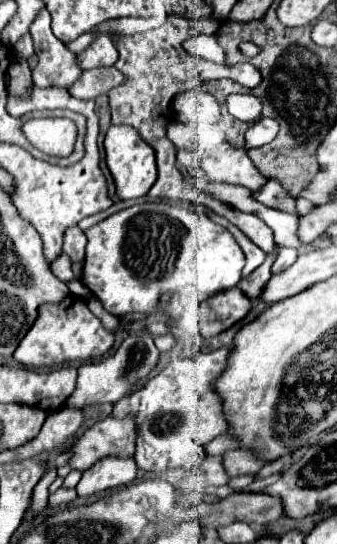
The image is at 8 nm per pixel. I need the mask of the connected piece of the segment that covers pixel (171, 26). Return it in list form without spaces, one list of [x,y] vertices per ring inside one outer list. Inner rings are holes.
[[[170,16],[166,26],[160,26],[156,30],[148,30],[142,34],[118,38],[118,54],[120,56],[114,64],[114,68],[118,68],[126,76],[126,82],[108,92],[112,124],[126,124],[126,126],[136,128],[138,134],[142,136],[142,140],[154,148],[156,162],[158,162],[158,180],[154,182],[154,186],[148,192],[152,198],[190,200],[194,204],[204,204],[210,210],[214,210],[216,214],[228,218],[236,228],[240,228],[258,248],[264,250],[264,254],[272,254],[274,252],[274,236],[272,236],[270,226],[264,220],[260,220],[254,214],[240,212],[240,210],[208,196],[206,192],[190,190],[188,186],[184,186],[184,174],[176,168],[176,146],[166,136],[166,124],[170,122],[170,116],[172,116],[172,112],[170,112],[172,98],[184,90],[198,88],[202,84],[202,76],[196,68],[198,58],[188,54],[182,46],[182,42],[192,38],[194,34],[198,34],[196,22],[180,18],[180,16]]]

